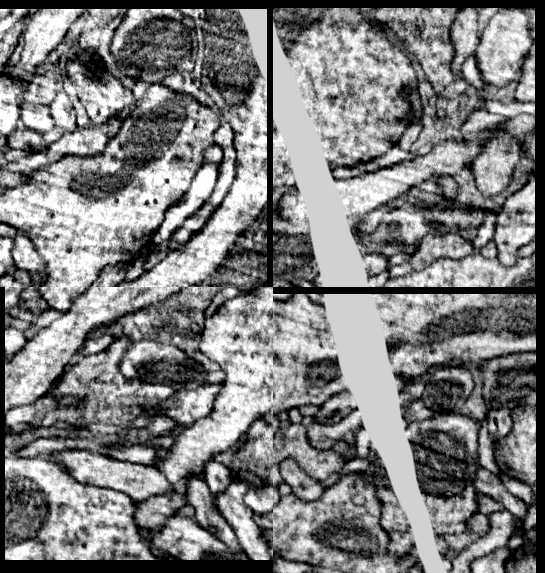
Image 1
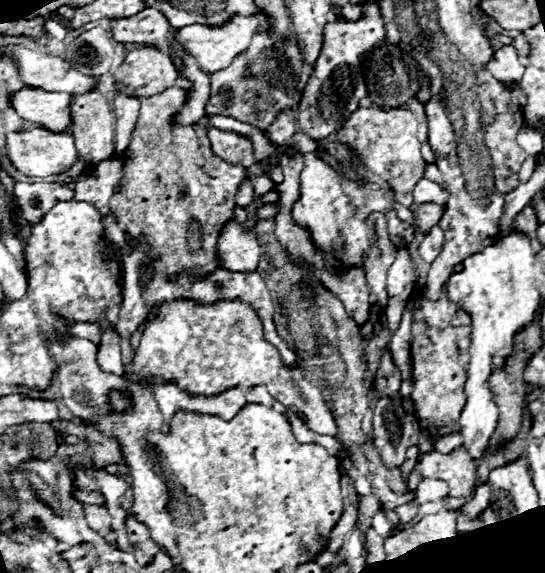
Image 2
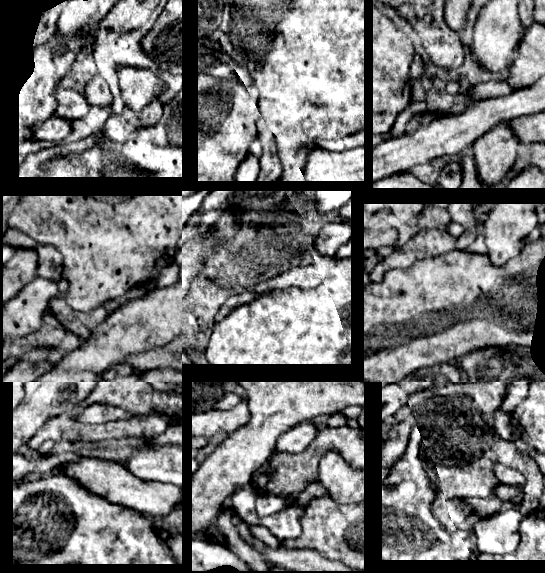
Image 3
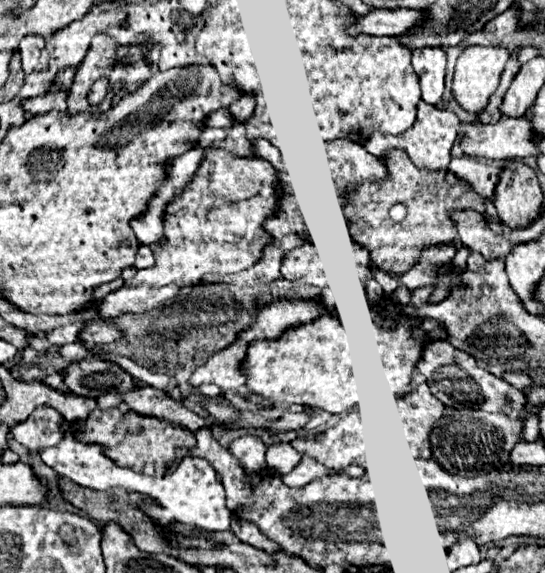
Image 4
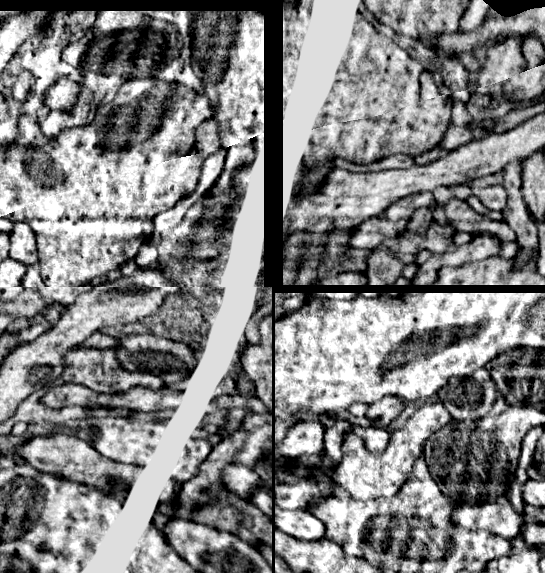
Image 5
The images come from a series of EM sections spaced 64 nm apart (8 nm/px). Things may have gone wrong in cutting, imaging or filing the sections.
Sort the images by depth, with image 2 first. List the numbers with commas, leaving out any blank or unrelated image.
2, 4, 5, 3, 1

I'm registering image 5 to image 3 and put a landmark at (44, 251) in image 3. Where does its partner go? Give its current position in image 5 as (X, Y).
(19, 229)

